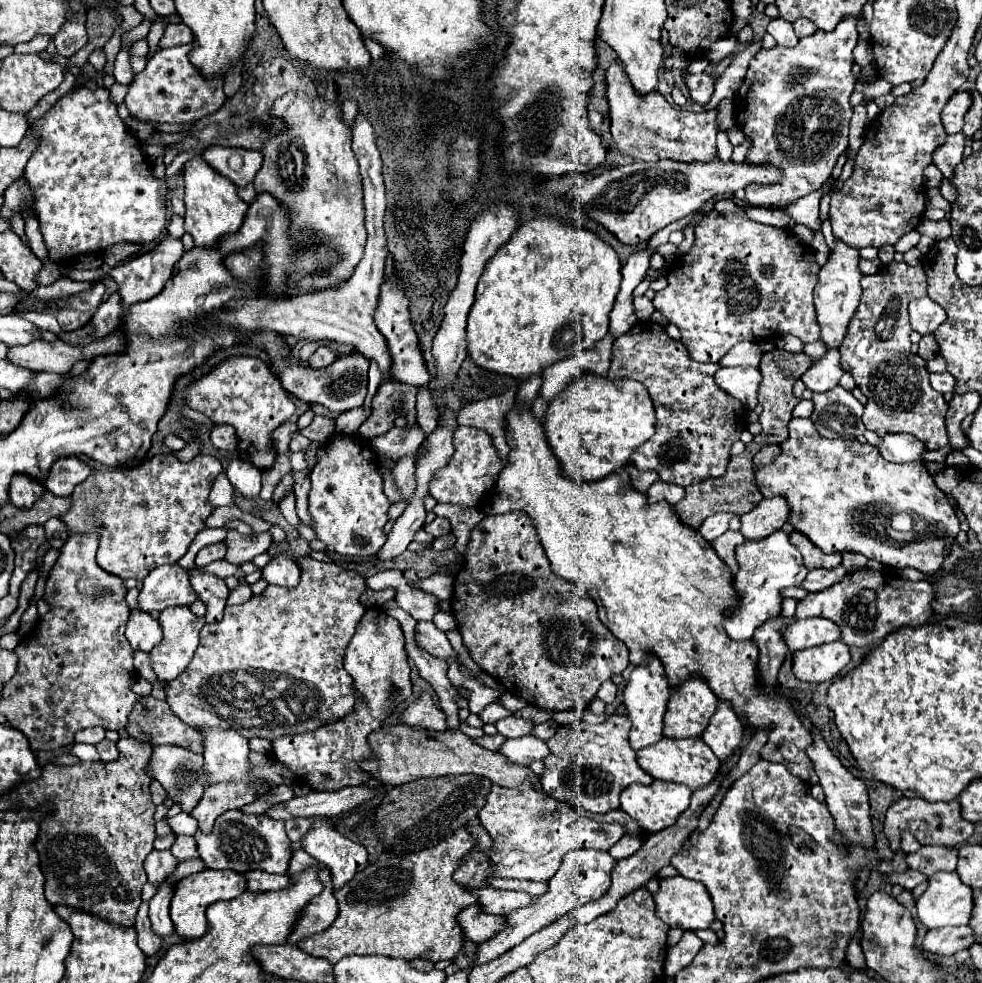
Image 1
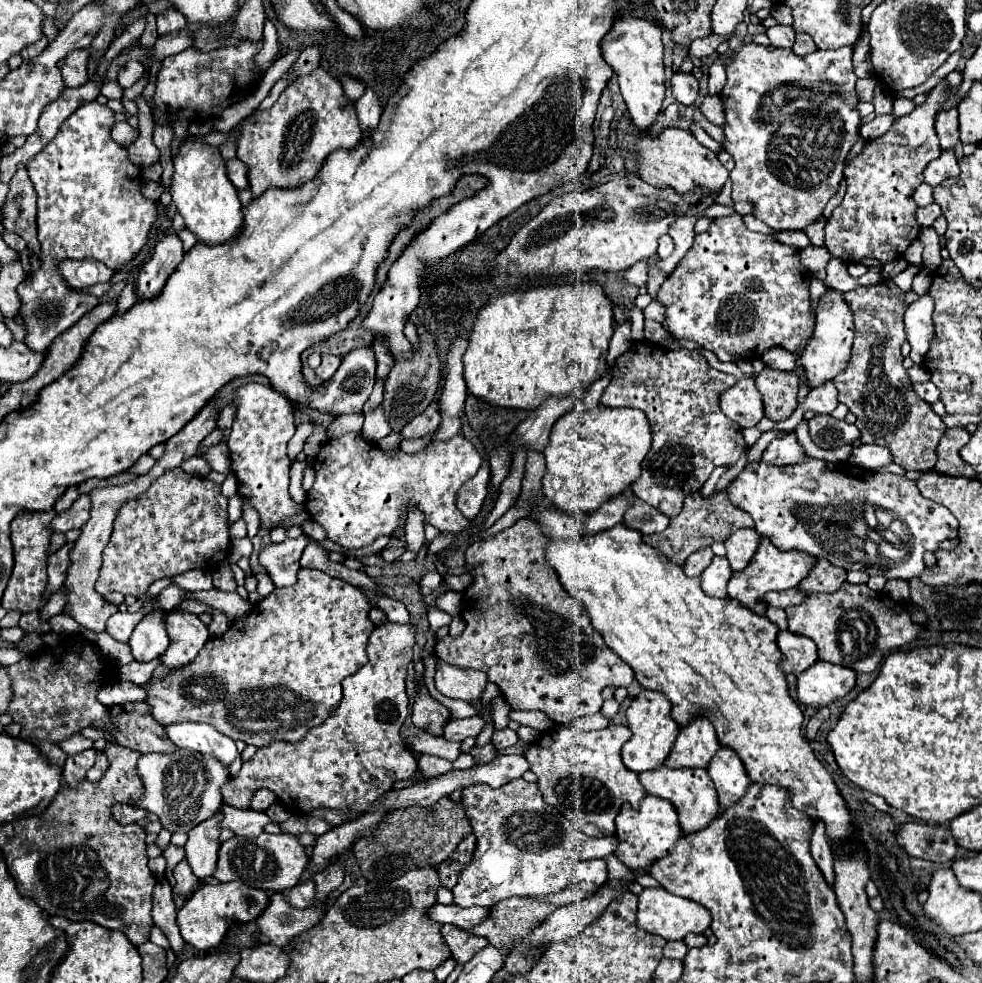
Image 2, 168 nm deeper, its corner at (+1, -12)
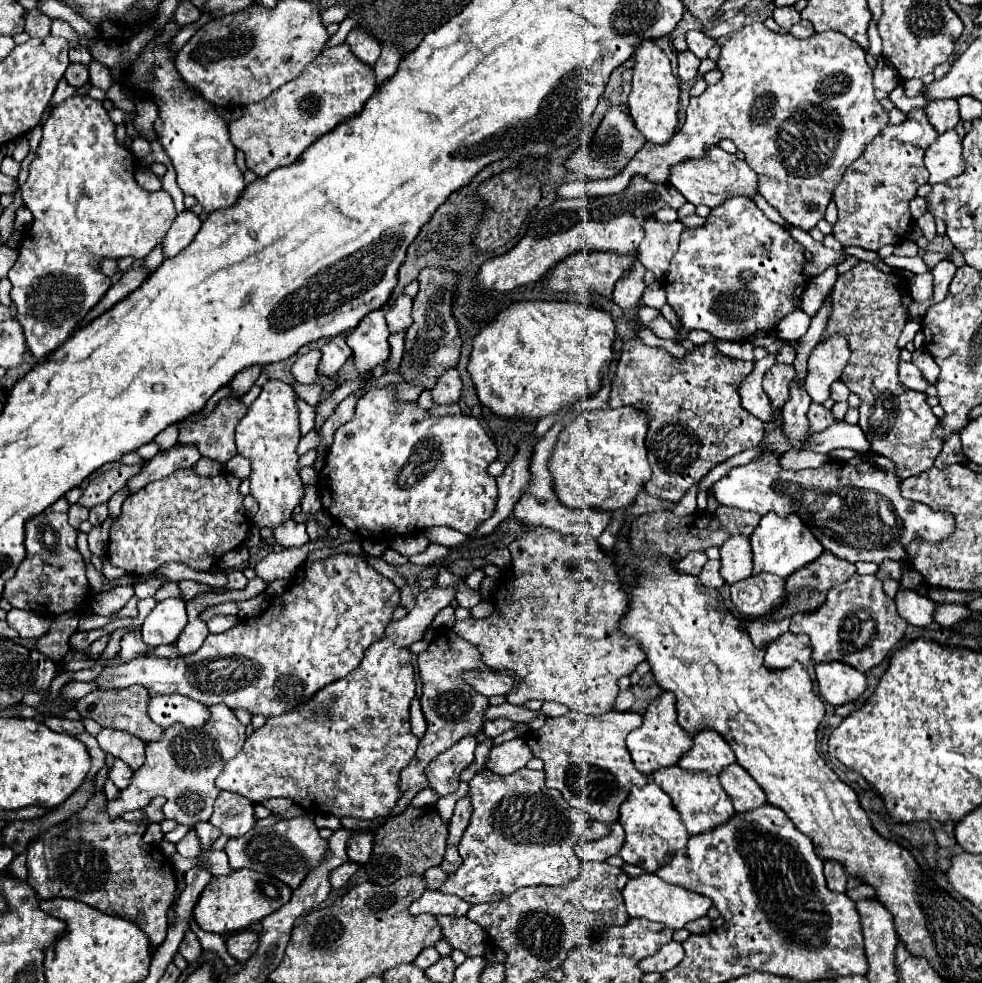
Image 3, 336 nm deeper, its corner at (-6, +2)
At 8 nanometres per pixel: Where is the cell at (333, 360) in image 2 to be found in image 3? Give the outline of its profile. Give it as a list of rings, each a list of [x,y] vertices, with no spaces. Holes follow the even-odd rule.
[[[339,335],[339,337],[335,337],[333,341],[329,341],[323,349],[323,357],[321,357],[321,363],[319,363],[319,369],[317,369],[317,373],[319,375],[325,375],[325,377],[331,377],[331,375],[335,375],[339,369],[341,369],[341,365],[351,357],[351,347],[347,345],[347,341],[345,341],[345,335]]]

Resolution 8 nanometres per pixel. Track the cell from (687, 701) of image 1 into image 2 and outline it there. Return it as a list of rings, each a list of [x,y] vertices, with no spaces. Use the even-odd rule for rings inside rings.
[[[694,717],[690,725],[680,729],[664,765],[672,769],[706,769],[718,747],[720,743],[712,723],[704,717]]]

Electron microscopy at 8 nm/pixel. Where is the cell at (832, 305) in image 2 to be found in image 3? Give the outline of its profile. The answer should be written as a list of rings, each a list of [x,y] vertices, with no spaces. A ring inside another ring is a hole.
[[[835,333],[825,341],[819,341],[809,357],[809,375],[805,391],[815,403],[823,403],[829,397],[829,387],[837,381],[851,357],[847,337]]]

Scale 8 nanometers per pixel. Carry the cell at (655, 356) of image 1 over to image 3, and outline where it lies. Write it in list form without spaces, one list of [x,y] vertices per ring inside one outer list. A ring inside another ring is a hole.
[[[637,337],[625,341],[621,349],[619,367],[611,383],[609,407],[617,409],[623,405],[635,405],[643,409],[649,419],[647,451],[653,475],[643,487],[651,497],[679,503],[685,491],[693,483],[701,481],[711,467],[763,441],[763,421],[747,413],[739,401],[739,383],[743,381],[743,377],[751,373],[751,369],[753,369],[751,361],[727,357],[719,353],[713,343],[695,345],[691,351],[685,353],[685,357],[673,357],[663,347],[649,347]]]

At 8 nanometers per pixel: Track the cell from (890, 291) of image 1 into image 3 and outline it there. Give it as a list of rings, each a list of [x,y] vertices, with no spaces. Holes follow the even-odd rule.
[[[861,261],[857,267],[849,269],[847,273],[839,275],[835,287],[833,287],[833,315],[829,317],[829,325],[823,333],[823,339],[831,333],[847,333],[849,345],[851,345],[851,361],[847,363],[841,379],[849,387],[851,393],[859,395],[861,407],[859,407],[859,427],[867,433],[867,439],[871,441],[871,451],[877,455],[883,455],[897,463],[897,475],[901,479],[911,477],[915,473],[921,473],[925,469],[933,467],[935,457],[939,455],[943,447],[943,439],[937,435],[939,431],[939,417],[933,415],[931,405],[927,403],[927,395],[921,391],[911,391],[901,385],[899,381],[899,359],[901,349],[897,347],[897,339],[907,323],[907,305],[903,303],[903,295],[893,283],[893,277],[879,271],[871,263]]]

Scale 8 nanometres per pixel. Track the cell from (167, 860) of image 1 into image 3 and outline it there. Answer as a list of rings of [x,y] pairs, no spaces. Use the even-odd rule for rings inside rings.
[[[187,929],[187,931],[185,931],[185,937],[183,937],[181,945],[179,945],[179,953],[181,953],[189,963],[193,963],[193,961],[197,961],[197,959],[199,959],[201,943],[199,943],[197,935],[195,935],[191,929]]]

